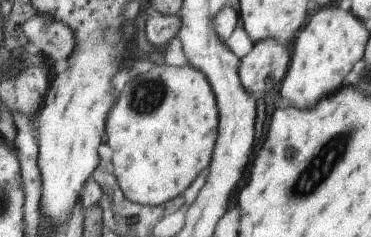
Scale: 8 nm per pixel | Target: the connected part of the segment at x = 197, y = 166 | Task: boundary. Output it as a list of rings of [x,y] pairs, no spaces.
[[[155,64],[153,68],[146,73],[137,74],[137,76],[129,81],[129,84],[120,92],[115,102],[113,110],[111,110],[109,118],[107,118],[106,126],[106,140],[109,147],[113,150],[112,161],[114,164],[114,173],[117,177],[119,186],[121,187],[122,194],[128,199],[136,203],[144,205],[162,205],[163,203],[169,203],[176,196],[185,192],[193,182],[195,178],[205,170],[209,168],[211,160],[214,158],[214,150],[217,146],[220,127],[220,110],[218,107],[217,93],[214,91],[213,85],[206,77],[206,74],[199,70],[196,66],[186,65],[182,67],[173,65]]]

